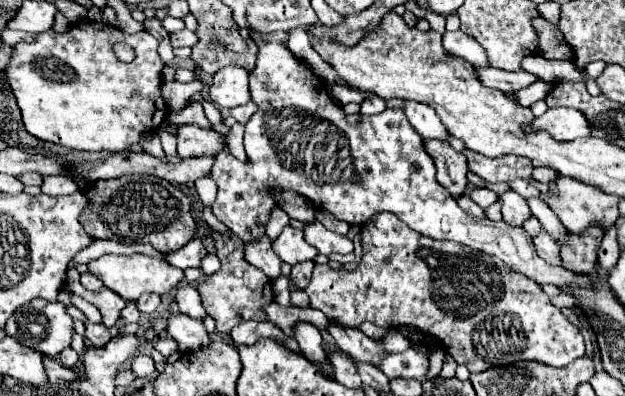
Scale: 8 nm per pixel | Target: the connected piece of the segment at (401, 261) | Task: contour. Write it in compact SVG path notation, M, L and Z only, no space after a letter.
M393 213L375 215L369 223L365 223L363 229L361 229L361 245L363 245L363 257L361 257L361 261L359 261L359 265L355 269L351 269L351 271L345 269L335 270L328 264L315 263L311 283L305 289L305 293L311 299L311 307L323 311L325 315L329 315L331 319L339 321L341 325L359 327L363 321L371 321L371 323L375 323L379 327L385 327L385 329L395 329L395 327L401 327L401 325L415 327L415 329L419 329L423 333L429 333L433 339L437 339L443 345L443 349L459 365L465 365L471 373L479 373L479 371L485 371L485 369L491 369L491 367L511 365L511 363L517 363L517 361L537 361L537 363L545 363L549 367L567 367L571 361L575 361L575 359L585 355L585 341L583 341L581 331L557 307L553 307L549 303L549 297L539 289L537 283L533 283L529 277L525 277L521 273L509 271L509 267L505 267L505 263L501 263L501 259L497 259L497 257L485 255L481 251L473 251L473 249L469 249L469 247L465 247L461 243L435 241L435 239L423 237L423 235L415 233L413 229L409 229L405 223L401 223Z

